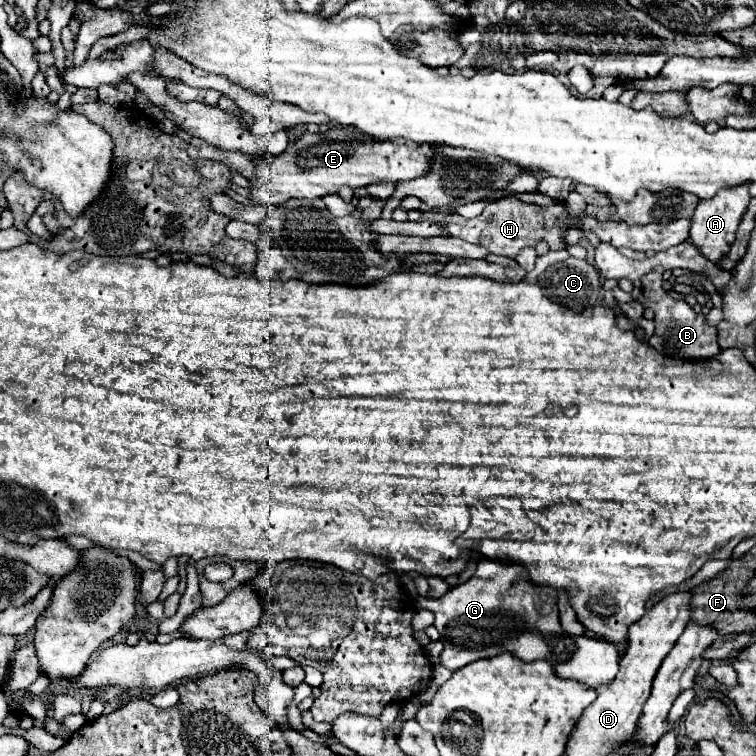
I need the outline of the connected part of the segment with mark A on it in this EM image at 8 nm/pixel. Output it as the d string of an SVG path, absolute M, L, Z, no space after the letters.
M742 184L738 188L722 188L720 192L716 192L714 198L700 200L700 204L696 206L696 212L692 216L690 240L706 260L720 262L730 252L730 246L734 244L736 228L738 228L740 218L750 202L750 194L748 194L746 186L748 184Z

